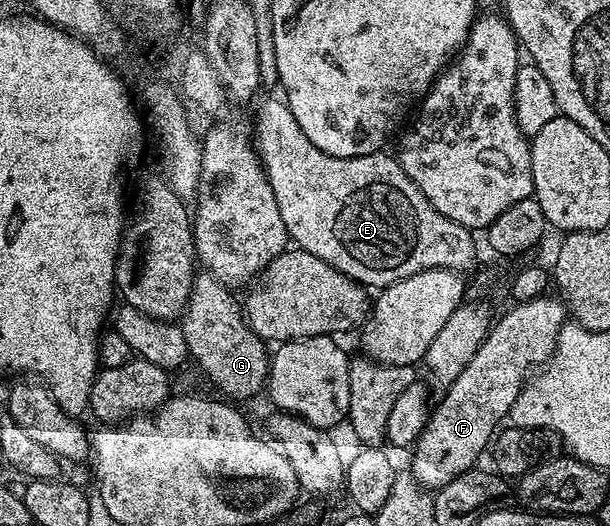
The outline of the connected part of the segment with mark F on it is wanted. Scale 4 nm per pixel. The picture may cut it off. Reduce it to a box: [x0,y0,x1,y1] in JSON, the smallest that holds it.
[408,297,568,486]

